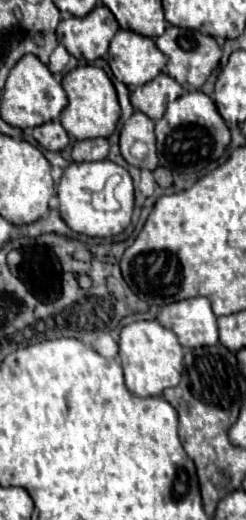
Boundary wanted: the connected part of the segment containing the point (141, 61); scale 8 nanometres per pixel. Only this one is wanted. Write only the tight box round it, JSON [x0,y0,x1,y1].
[108,30,168,86]

